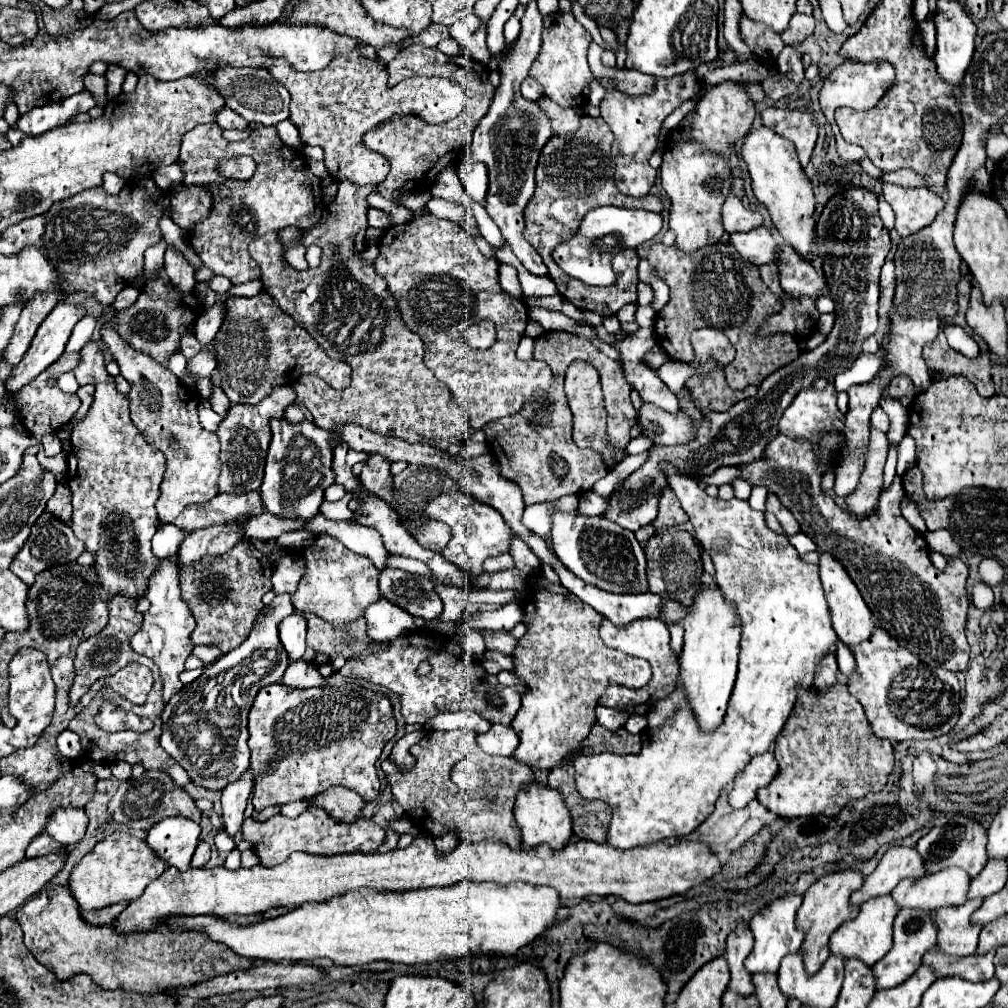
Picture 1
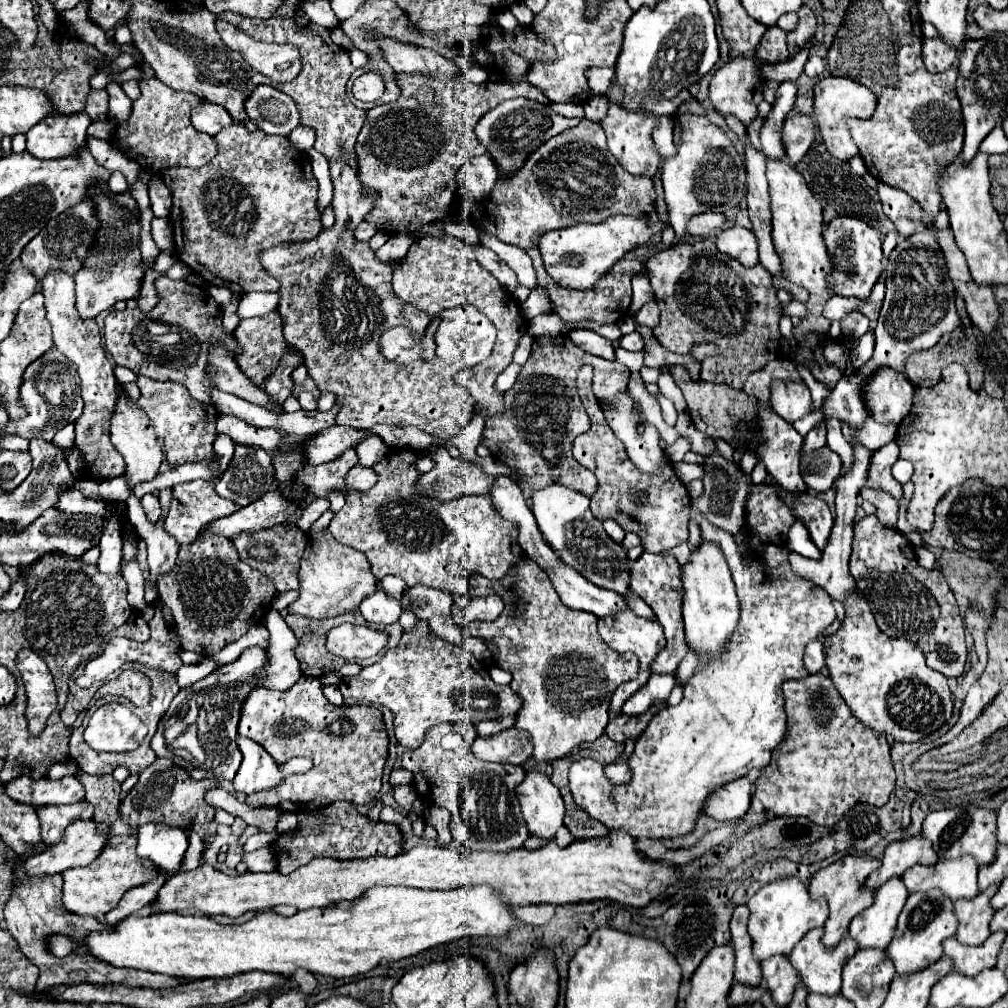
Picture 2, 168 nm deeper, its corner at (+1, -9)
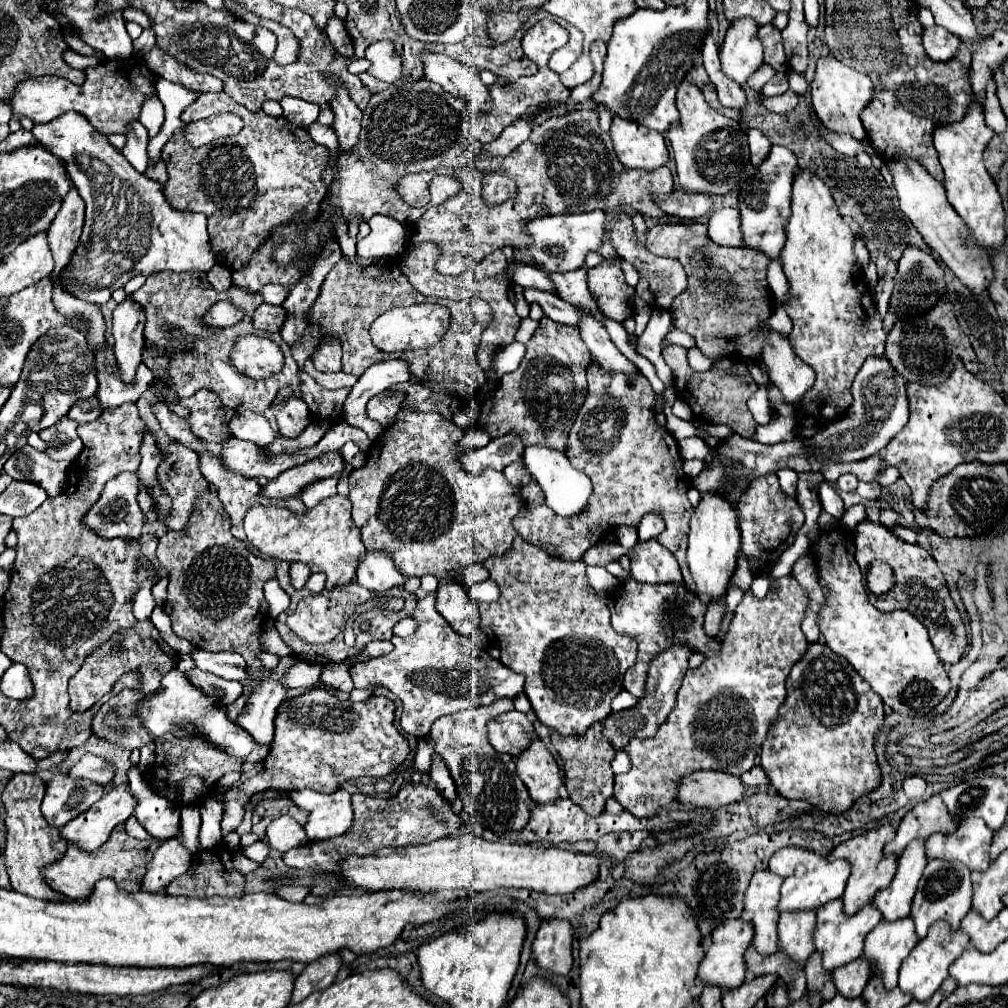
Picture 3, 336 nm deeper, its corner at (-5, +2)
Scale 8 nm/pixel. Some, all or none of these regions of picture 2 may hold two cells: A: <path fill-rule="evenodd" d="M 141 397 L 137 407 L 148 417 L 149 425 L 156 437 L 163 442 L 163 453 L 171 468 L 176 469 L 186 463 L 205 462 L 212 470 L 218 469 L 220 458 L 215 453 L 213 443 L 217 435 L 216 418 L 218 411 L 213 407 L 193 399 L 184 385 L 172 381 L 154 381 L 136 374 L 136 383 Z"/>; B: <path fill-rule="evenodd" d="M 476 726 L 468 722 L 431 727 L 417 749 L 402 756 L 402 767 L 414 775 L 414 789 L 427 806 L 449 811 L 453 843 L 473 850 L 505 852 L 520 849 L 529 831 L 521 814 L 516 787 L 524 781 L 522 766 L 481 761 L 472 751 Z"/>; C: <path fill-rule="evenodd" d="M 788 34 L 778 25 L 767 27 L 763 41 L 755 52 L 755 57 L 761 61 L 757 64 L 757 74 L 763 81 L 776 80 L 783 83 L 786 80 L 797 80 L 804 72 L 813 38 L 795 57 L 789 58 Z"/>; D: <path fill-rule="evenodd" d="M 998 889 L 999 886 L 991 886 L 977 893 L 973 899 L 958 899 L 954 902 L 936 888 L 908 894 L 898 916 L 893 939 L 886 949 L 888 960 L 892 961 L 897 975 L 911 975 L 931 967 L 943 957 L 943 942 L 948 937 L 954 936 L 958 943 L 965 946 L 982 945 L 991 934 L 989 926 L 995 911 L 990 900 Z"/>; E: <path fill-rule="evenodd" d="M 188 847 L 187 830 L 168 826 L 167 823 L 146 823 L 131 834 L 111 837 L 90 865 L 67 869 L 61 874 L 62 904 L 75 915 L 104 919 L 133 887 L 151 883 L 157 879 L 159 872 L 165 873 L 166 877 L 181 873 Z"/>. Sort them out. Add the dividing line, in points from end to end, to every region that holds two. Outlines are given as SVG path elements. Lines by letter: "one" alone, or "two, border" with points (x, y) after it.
A: one
B: one
C: two, border (789, 58), (775, 63), (761, 63)
D: two, border (953, 902), (952, 910), (957, 922), (953, 935)
E: two, border (135, 831), (136, 843), (134, 851), (142, 858), (148, 859), (159, 871)

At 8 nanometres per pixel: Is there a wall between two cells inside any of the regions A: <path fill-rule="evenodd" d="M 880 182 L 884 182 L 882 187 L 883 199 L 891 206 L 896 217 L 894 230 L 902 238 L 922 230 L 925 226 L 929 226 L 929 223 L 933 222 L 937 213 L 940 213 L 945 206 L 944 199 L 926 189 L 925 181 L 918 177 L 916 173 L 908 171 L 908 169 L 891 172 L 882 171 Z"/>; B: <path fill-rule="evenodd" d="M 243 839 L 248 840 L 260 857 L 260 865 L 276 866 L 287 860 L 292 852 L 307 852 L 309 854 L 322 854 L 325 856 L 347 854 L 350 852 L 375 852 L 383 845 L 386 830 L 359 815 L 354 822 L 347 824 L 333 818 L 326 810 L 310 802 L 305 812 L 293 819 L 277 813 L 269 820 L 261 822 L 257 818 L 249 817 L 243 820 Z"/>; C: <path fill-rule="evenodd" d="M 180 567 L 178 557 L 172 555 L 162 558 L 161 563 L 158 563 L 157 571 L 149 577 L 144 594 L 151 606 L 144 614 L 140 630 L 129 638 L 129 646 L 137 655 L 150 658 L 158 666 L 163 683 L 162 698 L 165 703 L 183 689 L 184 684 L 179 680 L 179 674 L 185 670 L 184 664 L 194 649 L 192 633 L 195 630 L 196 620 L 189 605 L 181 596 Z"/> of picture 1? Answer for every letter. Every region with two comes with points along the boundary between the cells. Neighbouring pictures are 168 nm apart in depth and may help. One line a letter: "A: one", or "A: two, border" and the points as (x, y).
A: two, border (884, 183), (891, 182), (908, 187), (925, 187)
B: one
C: one

